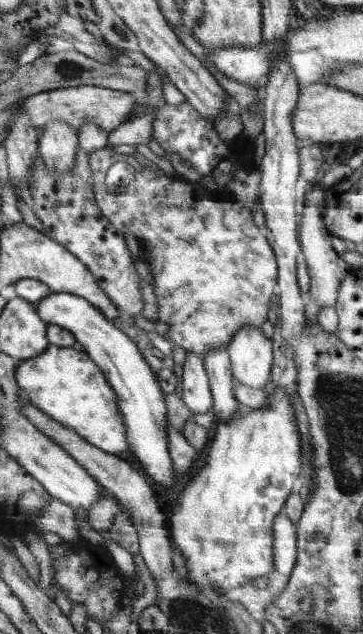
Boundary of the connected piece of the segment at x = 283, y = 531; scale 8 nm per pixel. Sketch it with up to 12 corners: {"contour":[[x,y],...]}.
{"contour":[[283,511],[276,531],[274,570],[291,577],[297,562],[297,526]]}

